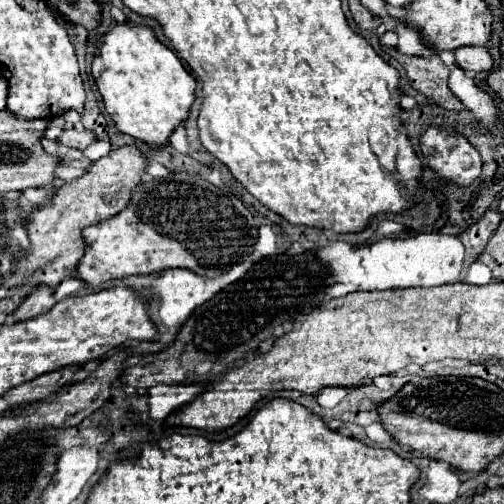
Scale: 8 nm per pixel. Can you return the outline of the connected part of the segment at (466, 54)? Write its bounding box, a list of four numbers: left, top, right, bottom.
[456,46,494,74]

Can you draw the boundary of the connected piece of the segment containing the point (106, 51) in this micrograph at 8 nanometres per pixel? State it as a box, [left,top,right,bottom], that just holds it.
[92,22,196,146]

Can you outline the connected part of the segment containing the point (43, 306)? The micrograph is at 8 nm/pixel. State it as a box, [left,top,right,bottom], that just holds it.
[14,284,56,320]

